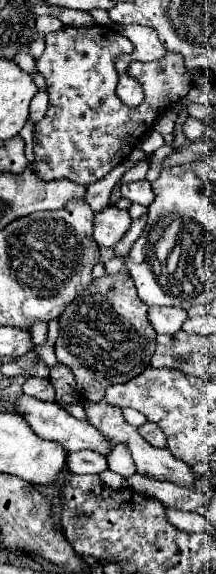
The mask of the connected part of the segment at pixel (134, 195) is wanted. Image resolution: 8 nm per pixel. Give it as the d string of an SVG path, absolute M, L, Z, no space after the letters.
M146 179L144 181L134 181L134 183L124 183L120 187L120 193L130 203L138 203L138 205L144 205L144 207L148 207L152 203L152 199L154 199L152 187L150 187L150 183Z

